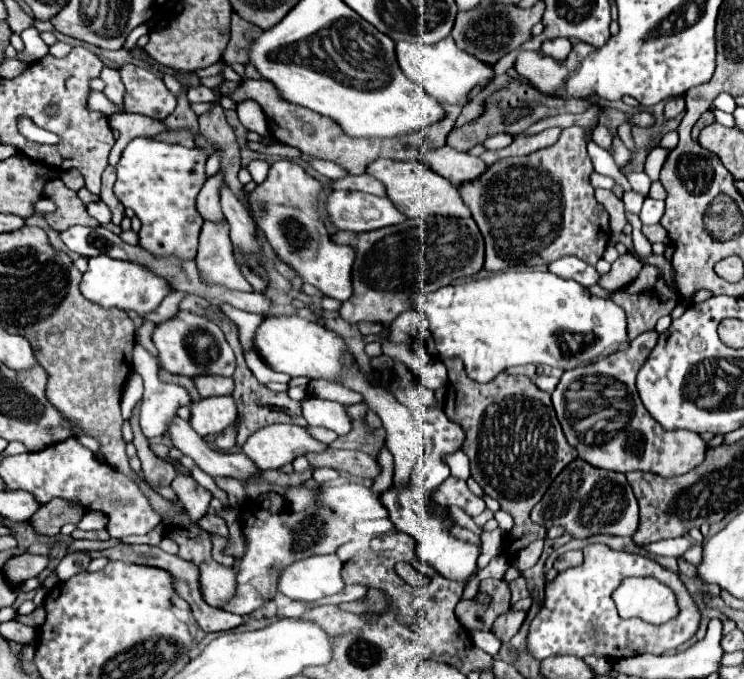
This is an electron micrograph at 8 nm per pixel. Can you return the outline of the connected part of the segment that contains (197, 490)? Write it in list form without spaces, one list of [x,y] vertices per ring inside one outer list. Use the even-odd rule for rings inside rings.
[[[176,469],[176,479],[172,481],[172,489],[176,491],[180,503],[186,507],[190,519],[198,521],[202,515],[208,513],[212,493],[198,485],[192,475],[184,475]]]

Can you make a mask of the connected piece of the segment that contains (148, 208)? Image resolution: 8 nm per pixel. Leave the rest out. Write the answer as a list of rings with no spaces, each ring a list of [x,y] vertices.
[[[136,137],[128,143],[128,147],[122,153],[122,159],[116,165],[118,179],[114,185],[114,195],[120,199],[120,203],[126,209],[132,209],[136,217],[142,223],[142,229],[138,233],[138,247],[144,247],[150,255],[156,259],[162,257],[176,257],[180,261],[192,261],[196,257],[198,247],[198,233],[204,223],[202,215],[196,209],[196,197],[202,189],[202,183],[206,181],[206,151],[202,147],[184,147],[178,143],[164,143],[156,141],[154,137]]]

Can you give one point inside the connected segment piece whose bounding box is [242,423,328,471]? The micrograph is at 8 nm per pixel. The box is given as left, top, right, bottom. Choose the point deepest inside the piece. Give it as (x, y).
(271, 447)

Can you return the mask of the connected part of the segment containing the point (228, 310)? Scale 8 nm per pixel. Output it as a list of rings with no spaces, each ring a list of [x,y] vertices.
[[[220,303],[220,309],[240,327],[240,335],[242,335],[242,345],[250,345],[250,339],[254,337],[256,329],[258,329],[258,315],[252,313],[244,313],[242,309],[236,309],[228,303]]]

